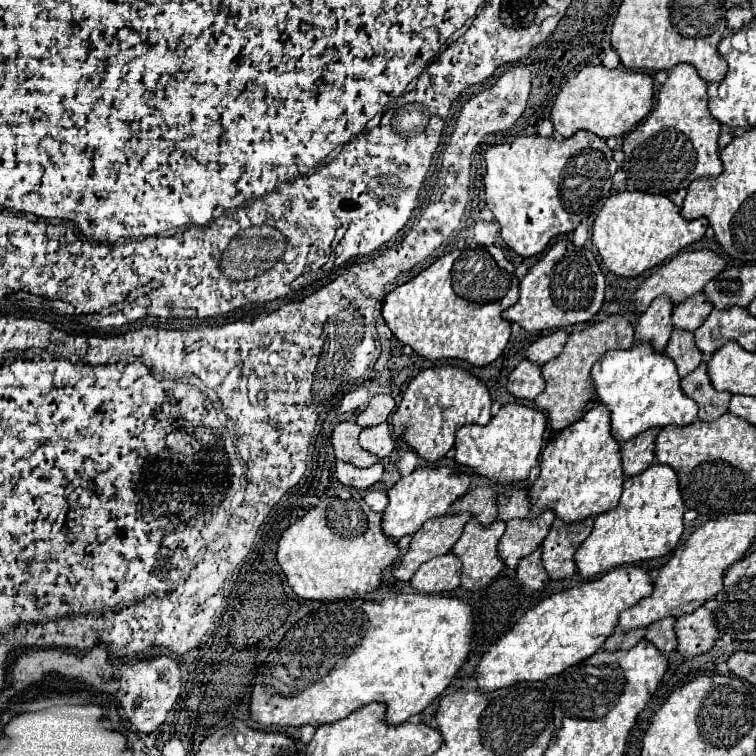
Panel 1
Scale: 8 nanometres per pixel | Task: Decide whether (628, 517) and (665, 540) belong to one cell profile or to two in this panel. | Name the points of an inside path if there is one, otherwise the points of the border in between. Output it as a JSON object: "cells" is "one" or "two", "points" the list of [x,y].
{"cells":"one","points":[[652,521]]}

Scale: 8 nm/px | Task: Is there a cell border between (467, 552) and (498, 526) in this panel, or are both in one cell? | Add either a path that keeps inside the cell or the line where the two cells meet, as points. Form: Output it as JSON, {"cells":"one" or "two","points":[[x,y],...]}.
{"cells":"one","points":[[487,544]]}

